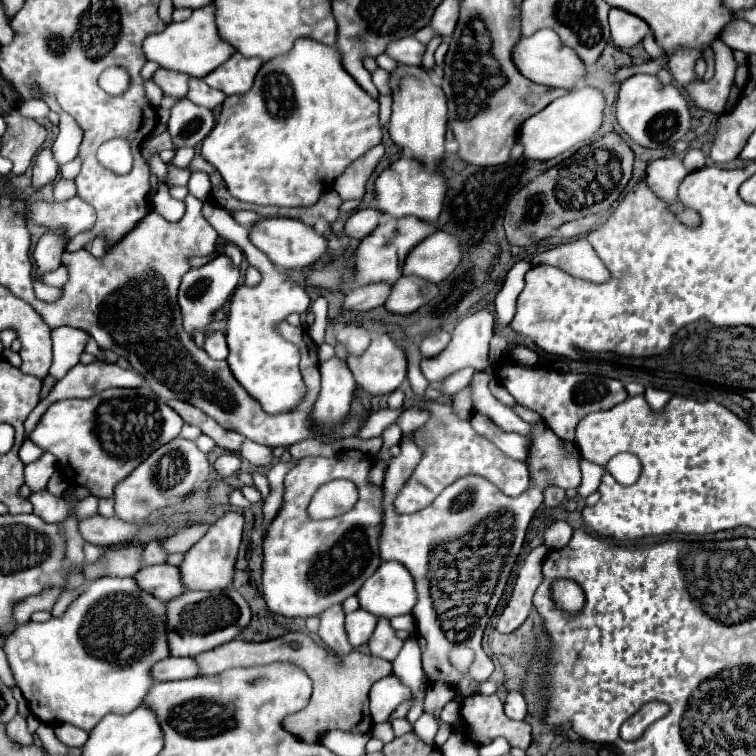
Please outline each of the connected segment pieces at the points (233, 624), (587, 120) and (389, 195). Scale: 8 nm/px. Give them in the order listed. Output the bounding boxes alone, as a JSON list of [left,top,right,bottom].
[[167,588,251,656],[517,86,605,160],[375,158,447,222]]

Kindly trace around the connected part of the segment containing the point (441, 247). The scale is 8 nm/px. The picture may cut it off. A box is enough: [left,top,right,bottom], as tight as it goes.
[403,232,459,284]

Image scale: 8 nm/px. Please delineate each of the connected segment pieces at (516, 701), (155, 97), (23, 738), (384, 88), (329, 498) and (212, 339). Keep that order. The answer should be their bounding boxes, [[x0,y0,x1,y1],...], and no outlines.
[[505,692,527,720],[145,80,163,108],[7,716,33,746],[373,68,391,94],[307,480,357,520],[203,330,227,360]]

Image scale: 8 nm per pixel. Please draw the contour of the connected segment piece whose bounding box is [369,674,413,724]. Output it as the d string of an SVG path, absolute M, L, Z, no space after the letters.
M385 676L379 682L373 684L371 692L369 692L369 700L371 700L371 716L373 716L373 724L381 724L385 722L391 712L405 700L413 698L413 692L409 686L401 684L401 680L397 676Z

